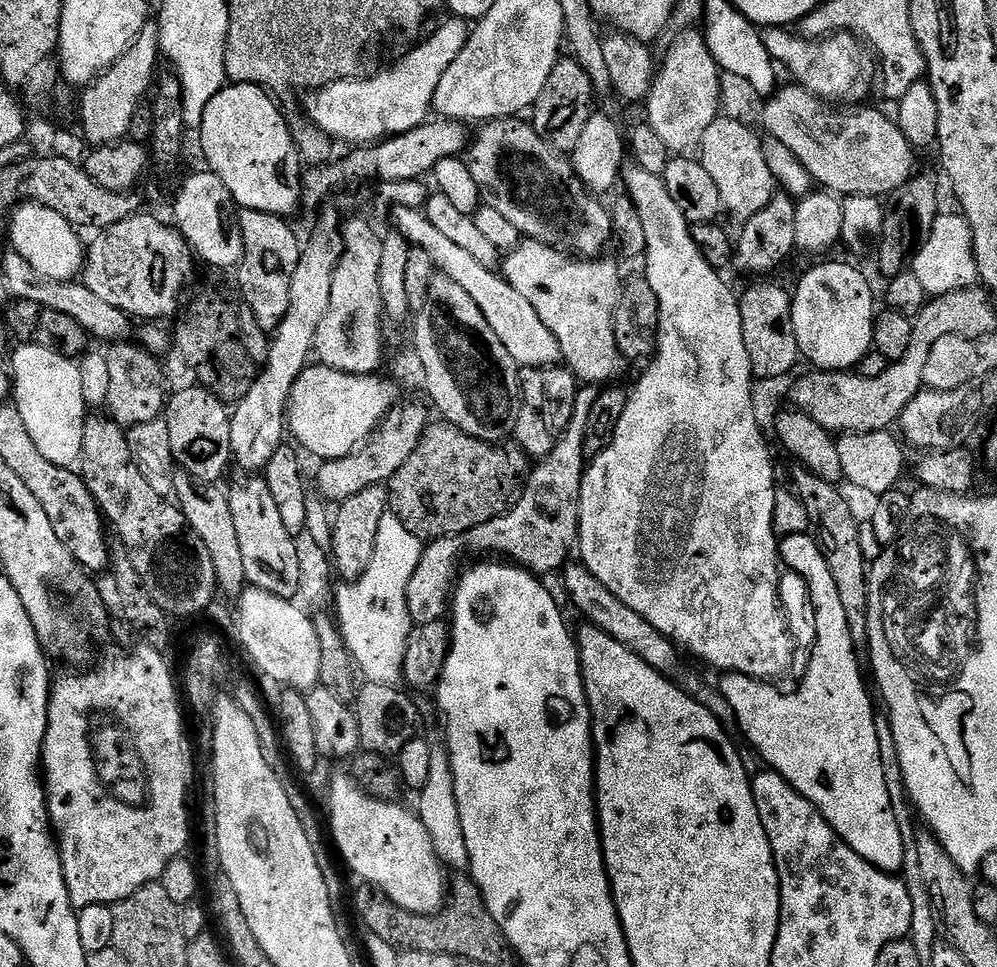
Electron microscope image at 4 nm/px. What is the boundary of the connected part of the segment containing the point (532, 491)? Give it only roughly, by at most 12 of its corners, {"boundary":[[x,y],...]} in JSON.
{"boundary":[[556,444],[505,516],[425,543],[413,625],[449,611],[467,552],[544,578],[580,535],[586,453]]}

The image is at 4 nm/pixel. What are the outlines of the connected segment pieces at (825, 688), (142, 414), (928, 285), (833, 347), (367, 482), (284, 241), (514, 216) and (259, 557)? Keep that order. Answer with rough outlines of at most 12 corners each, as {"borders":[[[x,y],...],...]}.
{"borders":[[[811,535],[797,692],[719,677],[739,731],[854,854],[893,874],[904,832],[838,585]],[[113,343],[106,408],[121,426],[159,420],[160,360]],[[937,215],[910,270],[932,298],[979,279],[963,215]],[[848,264],[796,284],[792,325],[811,367],[873,351],[872,288]],[[397,404],[315,490],[339,502],[384,484],[414,454],[429,409]],[[243,209],[234,272],[257,326],[288,312],[302,240],[287,219]],[[521,119],[466,154],[481,201],[578,258],[611,241],[609,209]],[[266,480],[227,493],[245,578],[271,596],[298,588],[296,537]]]}

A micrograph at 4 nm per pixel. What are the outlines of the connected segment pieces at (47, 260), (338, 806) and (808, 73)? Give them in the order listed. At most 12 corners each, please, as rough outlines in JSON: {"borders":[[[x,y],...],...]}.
{"borders":[[[11,209],[11,251],[38,274],[81,275],[86,244],[62,214]],[[351,775],[326,791],[340,856],[398,907],[446,903],[446,868],[403,803]],[[768,26],[766,50],[833,106],[872,92],[878,64],[847,32],[805,38]]]}

